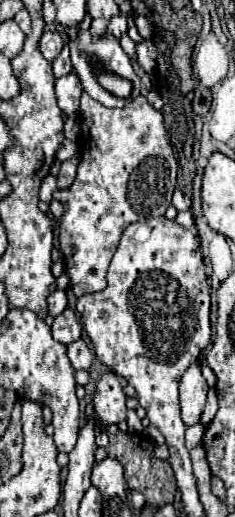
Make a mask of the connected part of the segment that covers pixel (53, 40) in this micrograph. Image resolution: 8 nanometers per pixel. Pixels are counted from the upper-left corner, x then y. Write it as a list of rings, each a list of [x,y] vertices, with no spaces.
[[[51,31],[43,33],[39,41],[39,49],[47,61],[53,61],[61,53],[61,47],[63,47],[63,39],[59,33],[51,33]]]

